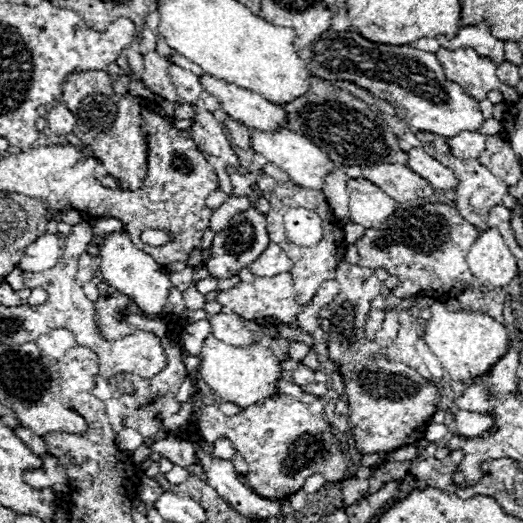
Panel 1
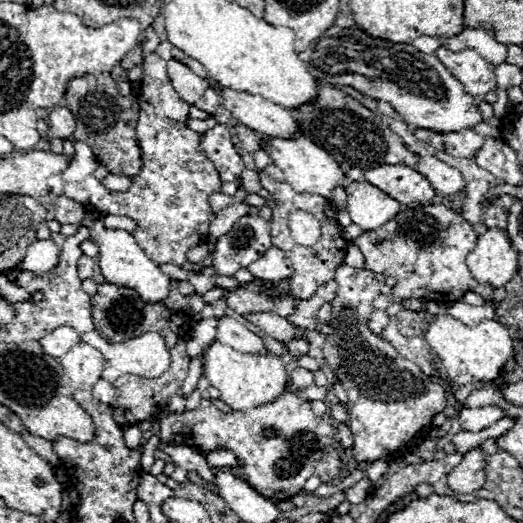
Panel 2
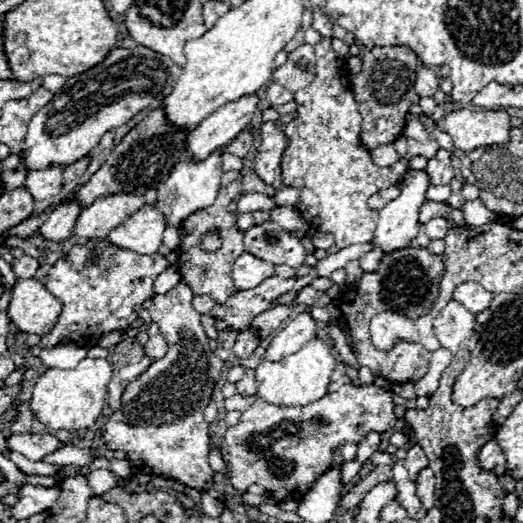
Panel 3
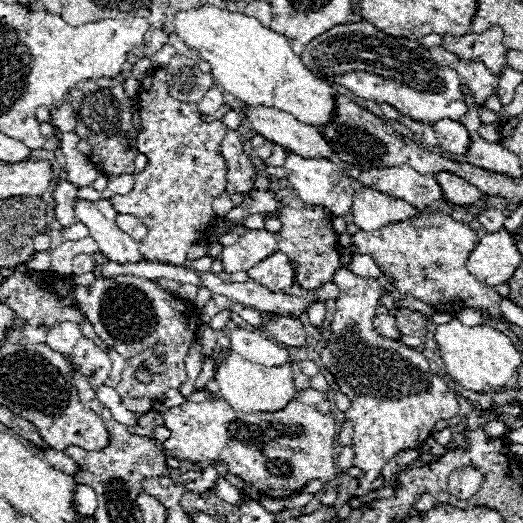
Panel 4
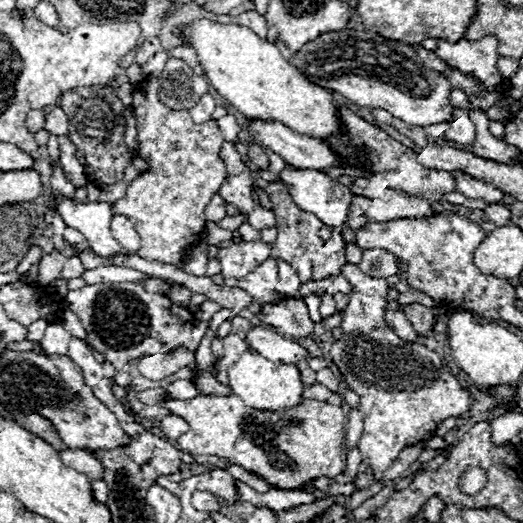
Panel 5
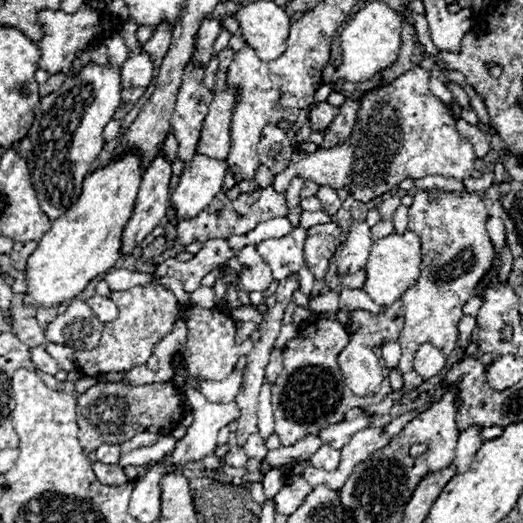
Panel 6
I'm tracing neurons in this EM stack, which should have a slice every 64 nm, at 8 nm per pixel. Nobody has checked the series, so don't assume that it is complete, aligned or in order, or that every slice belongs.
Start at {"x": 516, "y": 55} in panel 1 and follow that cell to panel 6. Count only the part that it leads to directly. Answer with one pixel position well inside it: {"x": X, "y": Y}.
{"x": 74, "y": 0}

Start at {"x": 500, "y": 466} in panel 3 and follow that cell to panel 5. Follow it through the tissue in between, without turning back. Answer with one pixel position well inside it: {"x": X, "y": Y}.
{"x": 100, "y": 490}

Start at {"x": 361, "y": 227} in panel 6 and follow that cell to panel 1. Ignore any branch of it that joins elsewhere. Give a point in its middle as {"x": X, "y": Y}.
{"x": 226, "y": 328}

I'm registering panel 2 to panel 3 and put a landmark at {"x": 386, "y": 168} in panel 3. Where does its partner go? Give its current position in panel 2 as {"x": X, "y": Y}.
{"x": 120, "y": 196}

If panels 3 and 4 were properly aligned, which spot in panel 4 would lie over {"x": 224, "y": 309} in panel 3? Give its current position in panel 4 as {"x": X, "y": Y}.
{"x": 307, "y": 301}

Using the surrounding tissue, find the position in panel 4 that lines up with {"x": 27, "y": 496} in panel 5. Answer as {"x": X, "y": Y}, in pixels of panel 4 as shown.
{"x": 19, "y": 502}

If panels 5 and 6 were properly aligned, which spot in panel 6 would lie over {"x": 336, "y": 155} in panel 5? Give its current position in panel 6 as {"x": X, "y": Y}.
{"x": 151, "y": 176}

